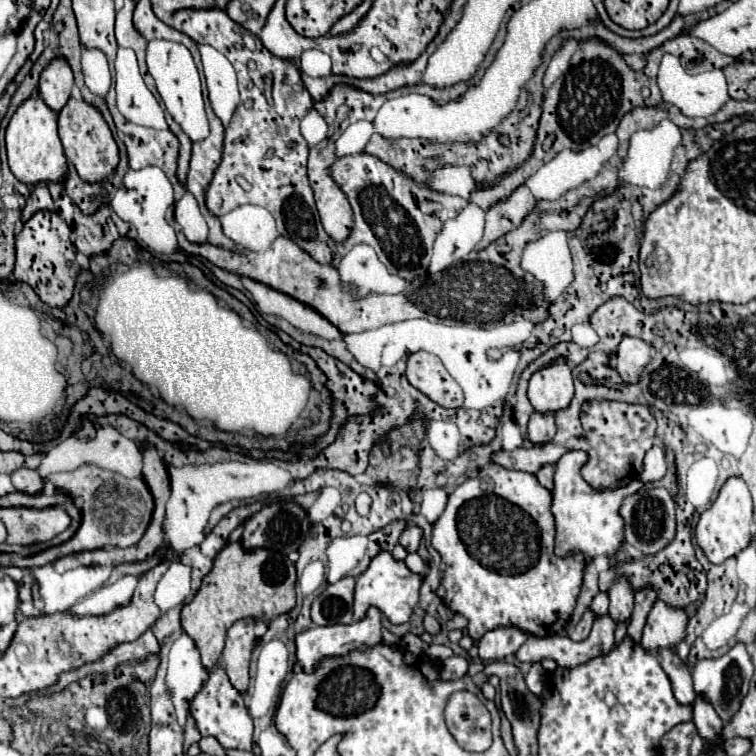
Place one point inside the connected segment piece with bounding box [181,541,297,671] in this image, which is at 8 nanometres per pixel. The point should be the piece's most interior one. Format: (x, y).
(261, 584)

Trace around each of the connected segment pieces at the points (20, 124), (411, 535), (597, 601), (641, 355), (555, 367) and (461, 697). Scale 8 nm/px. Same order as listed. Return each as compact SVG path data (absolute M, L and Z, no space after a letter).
M39 95L27 99L11 117L7 127L7 157L13 175L27 187L39 183L61 183L67 175L67 157L57 135L57 113Z
M413 525L413 527L407 527L399 539L399 545L405 547L407 553L415 553L419 549L419 543L421 543L421 537L423 537L423 531Z
M599 593L599 595L593 599L593 603L591 603L591 611L593 611L595 617L605 615L605 613L607 613L607 607L609 607L609 597L607 597L607 593Z
M623 337L617 349L617 371L625 383L639 383L639 375L649 361L651 347L643 339Z
M565 359L537 371L529 381L529 401L537 413L557 413L569 407L573 399L571 369Z
M457 691L445 707L445 721L455 741L467 751L489 749L491 717L475 693Z

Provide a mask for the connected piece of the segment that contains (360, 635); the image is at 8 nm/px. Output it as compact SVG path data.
M371 607L367 611L367 617L357 621L357 623L351 623L351 625L327 625L327 627L311 627L303 633L299 633L295 637L295 645L297 645L297 661L299 665L303 667L303 671L315 671L315 667L327 659L327 657L335 657L335 655L347 655L347 651L355 651L359 649L361 645L367 645L367 647L375 647L377 643L381 643L381 611Z

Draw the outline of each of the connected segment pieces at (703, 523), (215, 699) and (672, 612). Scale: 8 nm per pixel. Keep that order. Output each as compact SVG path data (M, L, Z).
M729 477L719 491L715 503L701 513L701 519L695 529L695 537L699 547L705 551L711 563L723 563L729 557L735 557L741 549L745 549L751 541L751 521L753 521L753 503L751 493L743 479Z
M217 667L209 673L209 681L203 689L191 699L191 713L197 721L197 727L203 737L215 737L223 749L245 749L251 751L251 737L253 737L253 719L243 703L243 697L231 687L225 671Z
M657 601L649 613L641 647L657 653L659 647L675 647L679 639L687 635L687 615L683 609L671 609L663 601Z

